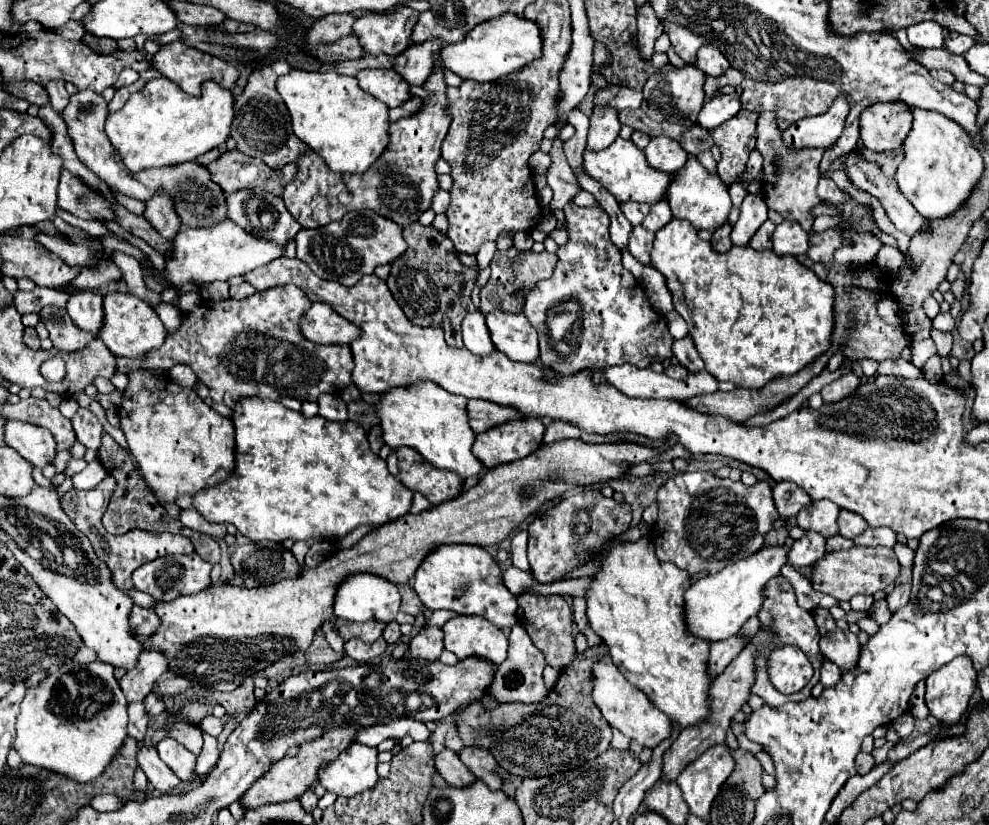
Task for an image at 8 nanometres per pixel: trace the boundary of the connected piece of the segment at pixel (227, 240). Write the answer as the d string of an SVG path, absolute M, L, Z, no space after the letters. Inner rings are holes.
M223 219L213 227L193 227L181 229L173 239L173 257L167 261L167 279L181 287L191 281L211 283L211 281L227 281L233 275L243 275L253 271L269 261L285 255L285 247L277 247L265 239L257 239L249 235L245 229L237 227L231 219Z

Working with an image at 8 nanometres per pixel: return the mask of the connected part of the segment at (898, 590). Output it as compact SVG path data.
M895 585L895 589L887 595L887 603L891 611L897 611L897 607L903 607L909 601L909 593L911 593L911 585Z

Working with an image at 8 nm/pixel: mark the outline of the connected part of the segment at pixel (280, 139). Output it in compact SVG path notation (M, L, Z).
M275 61L271 65L259 67L257 71L251 73L245 89L237 95L237 99L233 103L235 119L231 125L231 137L237 143L237 151L241 151L243 155L261 159L265 165L269 165L273 169L281 169L287 163L293 163L307 149L307 145L295 137L295 133L291 129L289 111L287 111L281 95L277 95L277 91L275 91L277 75L285 75L291 69L293 67L285 61Z

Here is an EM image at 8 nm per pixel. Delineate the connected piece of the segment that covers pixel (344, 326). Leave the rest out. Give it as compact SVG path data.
M313 303L301 317L301 335L317 345L347 345L361 335L361 329L347 319L341 319L327 303Z

